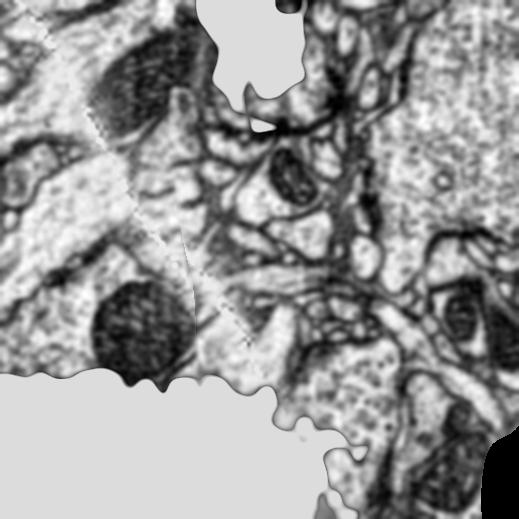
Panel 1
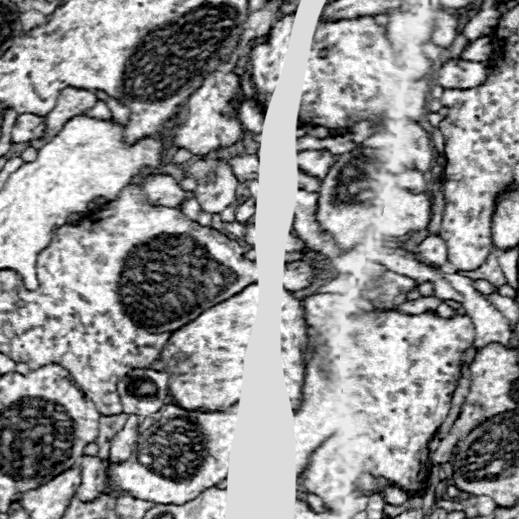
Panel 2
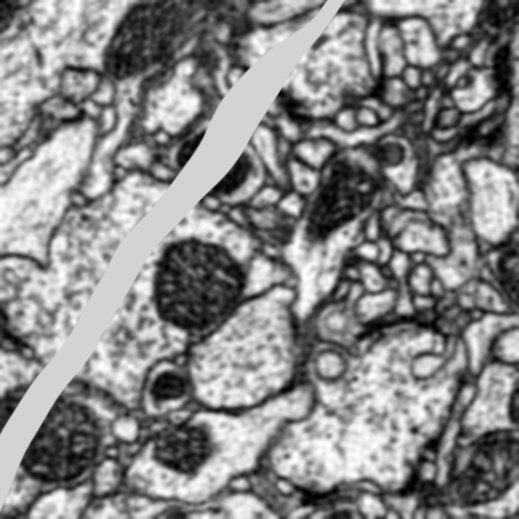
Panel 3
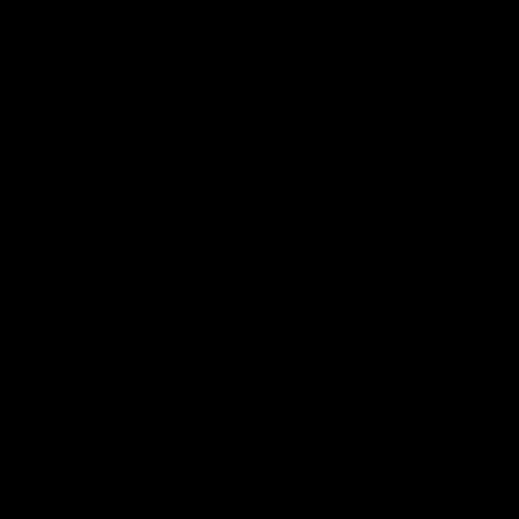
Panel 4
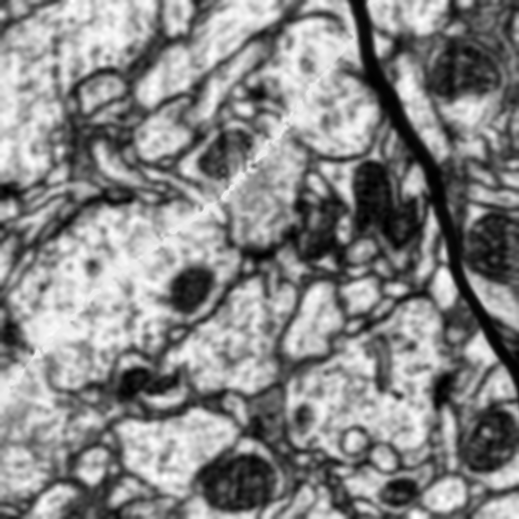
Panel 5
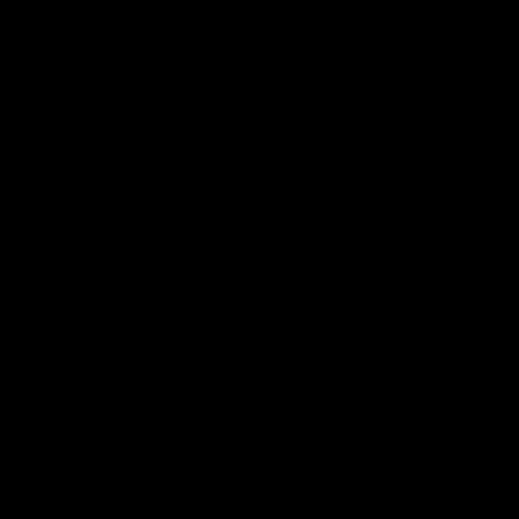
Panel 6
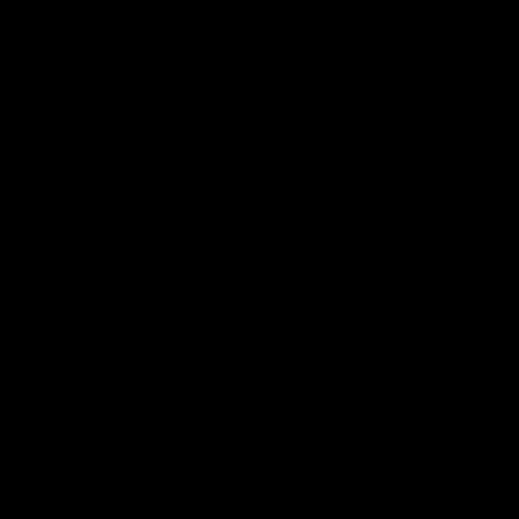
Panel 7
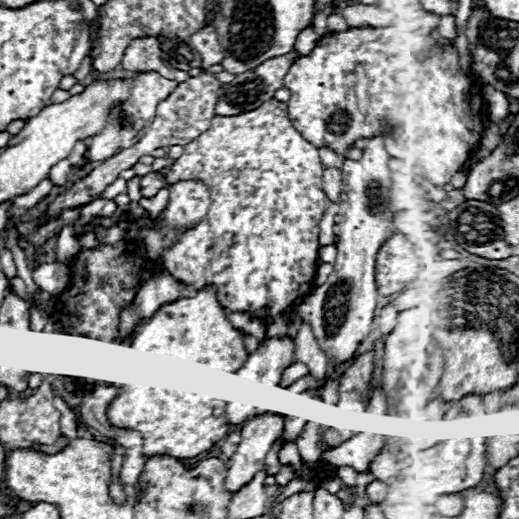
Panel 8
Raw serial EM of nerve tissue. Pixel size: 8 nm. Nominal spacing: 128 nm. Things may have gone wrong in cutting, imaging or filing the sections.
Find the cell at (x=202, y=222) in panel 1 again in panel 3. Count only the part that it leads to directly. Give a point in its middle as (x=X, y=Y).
(x=293, y=205)

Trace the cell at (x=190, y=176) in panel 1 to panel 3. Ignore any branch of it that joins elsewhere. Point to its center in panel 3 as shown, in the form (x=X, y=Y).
(x=306, y=181)

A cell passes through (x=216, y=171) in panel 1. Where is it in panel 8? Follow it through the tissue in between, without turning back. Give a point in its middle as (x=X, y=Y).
(x=343, y=88)

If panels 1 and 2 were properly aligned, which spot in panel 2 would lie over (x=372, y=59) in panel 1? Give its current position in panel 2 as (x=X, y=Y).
(x=451, y=34)

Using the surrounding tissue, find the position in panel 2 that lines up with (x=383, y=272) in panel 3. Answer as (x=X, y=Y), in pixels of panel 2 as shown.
(x=383, y=255)

